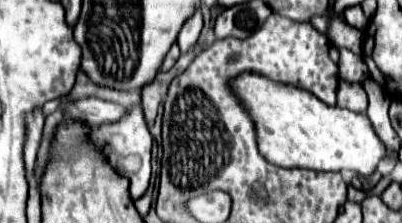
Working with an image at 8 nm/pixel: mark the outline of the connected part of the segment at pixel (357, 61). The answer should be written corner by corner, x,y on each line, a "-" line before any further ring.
333,44
337,50
339,50
339,74
341,78
349,80
349,82
363,82
369,72
365,70
365,62
361,56
353,54
351,50
343,48
343,46
337,46

